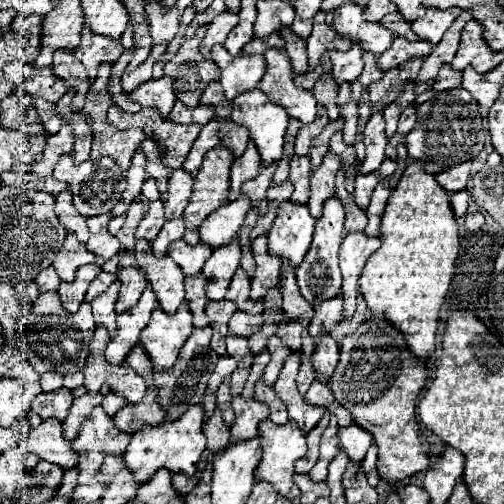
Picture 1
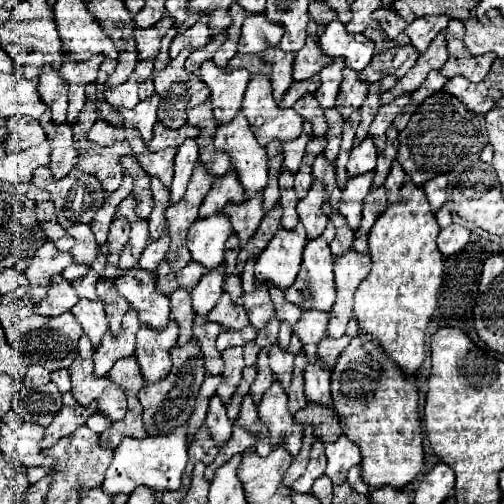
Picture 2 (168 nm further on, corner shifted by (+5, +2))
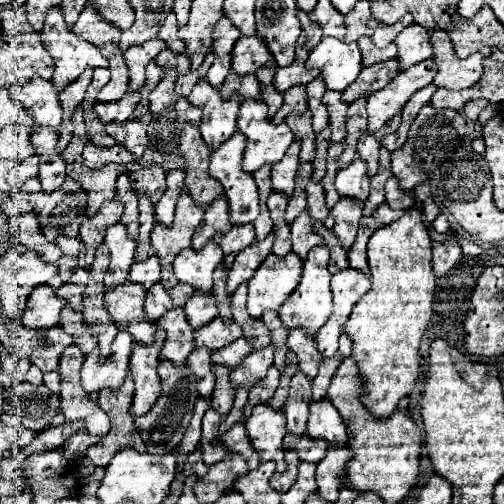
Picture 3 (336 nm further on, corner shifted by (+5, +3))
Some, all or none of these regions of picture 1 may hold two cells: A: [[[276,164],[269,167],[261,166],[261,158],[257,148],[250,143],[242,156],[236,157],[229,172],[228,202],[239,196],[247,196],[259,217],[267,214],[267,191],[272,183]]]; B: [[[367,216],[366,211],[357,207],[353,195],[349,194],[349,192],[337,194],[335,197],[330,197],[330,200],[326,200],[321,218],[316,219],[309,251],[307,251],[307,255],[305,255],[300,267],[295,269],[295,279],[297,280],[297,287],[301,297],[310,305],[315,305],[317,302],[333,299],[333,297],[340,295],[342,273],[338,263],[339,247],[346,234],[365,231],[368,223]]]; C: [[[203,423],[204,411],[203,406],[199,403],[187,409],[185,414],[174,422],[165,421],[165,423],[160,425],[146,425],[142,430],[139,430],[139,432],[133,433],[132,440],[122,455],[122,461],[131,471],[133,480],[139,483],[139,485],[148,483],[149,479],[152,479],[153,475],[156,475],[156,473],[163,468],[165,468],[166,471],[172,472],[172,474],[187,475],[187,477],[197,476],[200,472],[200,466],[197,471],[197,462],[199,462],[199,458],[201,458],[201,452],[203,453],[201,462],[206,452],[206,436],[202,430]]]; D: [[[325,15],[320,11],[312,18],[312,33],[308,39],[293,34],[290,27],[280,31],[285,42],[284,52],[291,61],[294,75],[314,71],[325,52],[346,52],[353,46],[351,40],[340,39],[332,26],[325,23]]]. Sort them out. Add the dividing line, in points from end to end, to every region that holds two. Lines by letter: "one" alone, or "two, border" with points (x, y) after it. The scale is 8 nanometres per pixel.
A: two, border (262, 167), (254, 177), (248, 179), (240, 187), (242, 194)
B: two, border (337, 195), (344, 210), (343, 230), (346, 233)
C: one
D: two, border (306, 39), (306, 55), (308, 71)

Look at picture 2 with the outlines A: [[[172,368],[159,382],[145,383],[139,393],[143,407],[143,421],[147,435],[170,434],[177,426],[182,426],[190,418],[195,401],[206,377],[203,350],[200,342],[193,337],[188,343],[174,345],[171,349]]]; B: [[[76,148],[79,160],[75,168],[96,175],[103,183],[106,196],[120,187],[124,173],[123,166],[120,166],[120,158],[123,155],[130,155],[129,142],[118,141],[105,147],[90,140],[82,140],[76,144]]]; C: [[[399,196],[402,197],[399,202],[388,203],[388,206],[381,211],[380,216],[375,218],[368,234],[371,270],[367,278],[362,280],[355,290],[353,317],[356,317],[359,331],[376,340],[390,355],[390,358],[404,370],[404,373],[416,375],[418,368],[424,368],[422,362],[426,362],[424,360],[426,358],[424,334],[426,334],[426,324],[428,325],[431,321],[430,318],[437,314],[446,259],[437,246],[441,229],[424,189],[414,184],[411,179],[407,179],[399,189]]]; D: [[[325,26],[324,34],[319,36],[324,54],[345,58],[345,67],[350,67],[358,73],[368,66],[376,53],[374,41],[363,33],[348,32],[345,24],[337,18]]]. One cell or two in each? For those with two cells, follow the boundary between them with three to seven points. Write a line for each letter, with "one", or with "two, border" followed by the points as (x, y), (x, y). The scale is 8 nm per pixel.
A: one
B: one
C: one
D: one

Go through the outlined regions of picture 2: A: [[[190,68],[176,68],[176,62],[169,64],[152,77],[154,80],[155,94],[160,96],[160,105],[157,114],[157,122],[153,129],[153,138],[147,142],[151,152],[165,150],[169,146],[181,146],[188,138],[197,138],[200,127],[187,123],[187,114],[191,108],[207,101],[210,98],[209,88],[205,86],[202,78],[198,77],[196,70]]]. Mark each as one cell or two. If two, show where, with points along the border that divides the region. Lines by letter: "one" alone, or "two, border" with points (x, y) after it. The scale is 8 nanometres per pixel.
A: two, border (157, 121), (159, 120), (171, 128), (179, 127), (186, 123)

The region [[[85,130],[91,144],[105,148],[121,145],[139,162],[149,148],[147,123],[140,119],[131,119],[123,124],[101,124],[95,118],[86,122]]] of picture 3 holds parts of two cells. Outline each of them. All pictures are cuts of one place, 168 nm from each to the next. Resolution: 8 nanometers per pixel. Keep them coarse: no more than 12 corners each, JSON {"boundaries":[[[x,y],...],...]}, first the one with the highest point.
{"boundaries":[[[97,118],[86,122],[85,130],[91,144],[113,147],[116,141],[106,135]],[[131,119],[104,131],[136,161],[149,148],[147,123]]]}

